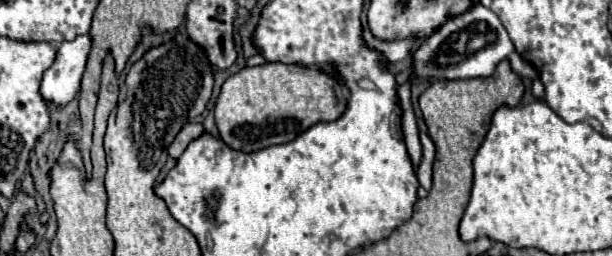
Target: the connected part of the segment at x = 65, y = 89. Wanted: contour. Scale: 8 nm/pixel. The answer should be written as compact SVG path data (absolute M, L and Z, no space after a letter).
M79 35L71 43L63 43L57 49L53 65L43 73L41 97L57 107L65 107L79 93L81 75L85 71L85 61L91 49L91 37Z

